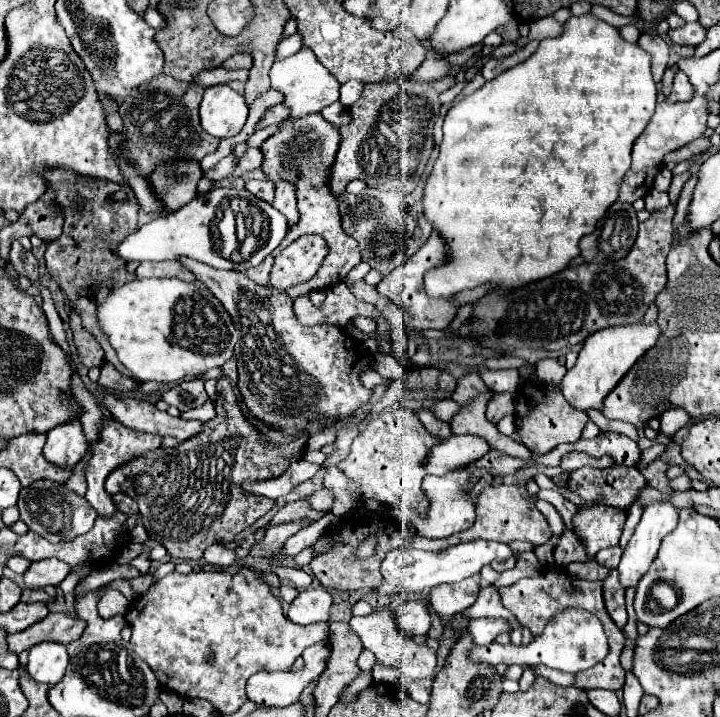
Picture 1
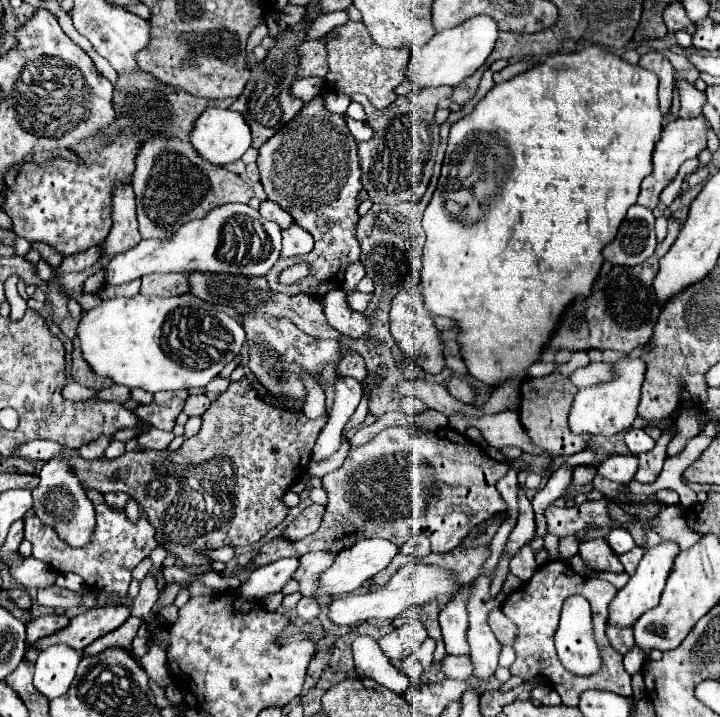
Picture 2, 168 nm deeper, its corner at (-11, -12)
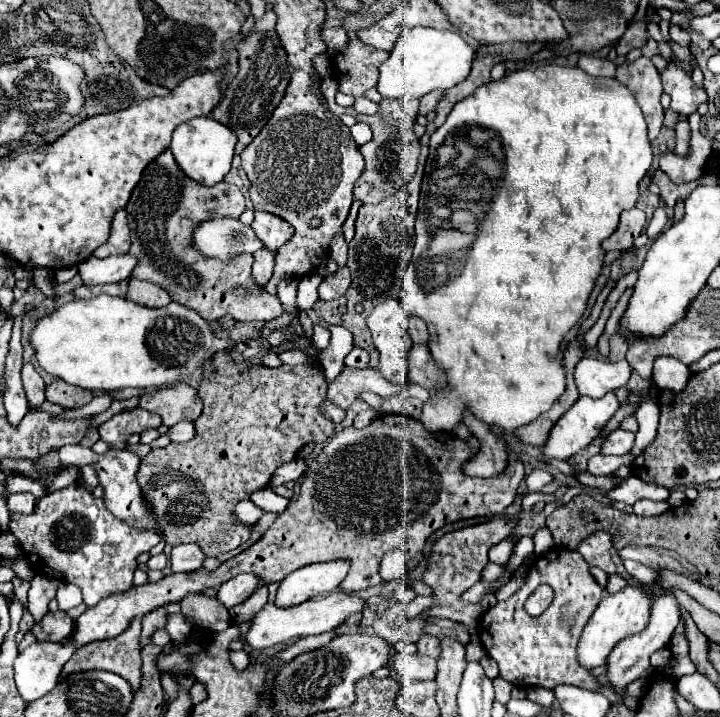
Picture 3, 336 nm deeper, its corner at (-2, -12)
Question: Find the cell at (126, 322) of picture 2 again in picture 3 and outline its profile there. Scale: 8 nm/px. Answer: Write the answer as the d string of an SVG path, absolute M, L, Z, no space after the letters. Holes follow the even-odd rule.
M100 294L90 300L70 300L62 304L52 314L44 316L30 336L30 342L36 348L36 360L46 372L62 378L68 384L94 392L110 392L122 388L160 388L184 382L188 376L194 374L198 366L204 364L204 360L212 356L214 340L216 332L210 328L210 324L202 320L198 312L178 302L170 302L168 306L158 310L108 294Z

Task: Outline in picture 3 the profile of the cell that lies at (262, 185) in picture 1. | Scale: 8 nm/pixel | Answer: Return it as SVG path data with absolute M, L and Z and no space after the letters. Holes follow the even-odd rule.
M254 212L252 228L256 236L264 242L264 246L270 250L282 248L294 234L294 228L286 220L268 212Z

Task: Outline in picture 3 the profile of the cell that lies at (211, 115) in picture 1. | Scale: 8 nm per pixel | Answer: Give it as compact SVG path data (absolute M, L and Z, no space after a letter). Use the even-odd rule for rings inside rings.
M198 116L198 118L192 118L188 122L182 122L174 130L170 150L186 176L190 176L206 186L214 186L230 170L236 140L238 138L234 136L234 132L230 132L230 128L226 128L224 124L218 124L218 120L214 120L212 116Z

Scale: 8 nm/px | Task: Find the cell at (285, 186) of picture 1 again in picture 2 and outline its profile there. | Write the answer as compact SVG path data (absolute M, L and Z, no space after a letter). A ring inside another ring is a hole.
M293 224L291 228L287 228L287 232L283 232L283 248L281 248L281 258L287 256L301 256L311 252L313 248L313 240L311 234L303 228L299 228L297 224Z

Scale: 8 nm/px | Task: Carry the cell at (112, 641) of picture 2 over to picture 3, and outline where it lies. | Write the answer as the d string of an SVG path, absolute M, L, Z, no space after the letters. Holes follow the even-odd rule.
M134 618L130 622L130 628L122 632L122 636L110 638L110 640L100 640L100 642L90 642L74 652L74 656L68 660L66 668L62 670L62 678L72 674L72 672L82 672L82 670L108 670L114 674L120 674L126 678L134 690L140 690L142 686L142 658L140 658L140 618Z

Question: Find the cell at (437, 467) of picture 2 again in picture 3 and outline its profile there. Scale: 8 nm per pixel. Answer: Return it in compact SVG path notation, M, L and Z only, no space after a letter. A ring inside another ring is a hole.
M386 414L380 416L376 422L370 426L358 430L354 426L344 428L342 432L334 434L322 448L322 452L314 458L308 478L302 482L302 494L298 500L290 502L290 506L278 516L278 520L268 528L268 532L250 548L240 552L238 556L230 558L224 562L220 568L208 572L208 570L194 570L194 572L182 572L182 574L170 574L164 576L160 582L154 584L142 584L142 586L132 586L126 592L108 596L100 604L86 608L76 618L74 632L70 640L66 642L68 646L80 648L84 644L96 642L96 640L106 640L122 634L130 620L134 616L144 616L146 612L166 606L168 602L180 602L186 594L190 592L204 592L206 588L220 586L226 580L244 574L244 572L254 572L262 578L262 582L270 584L276 580L284 580L290 572L314 564L314 562L328 562L328 560L338 560L338 558L348 558L352 560L352 570L348 572L346 580L340 584L340 590L344 592L358 592L366 590L370 586L378 586L382 582L378 574L378 566L382 556L392 550L392 548L402 548L406 552L406 570L412 570L418 566L418 562L424 558L424 546L426 540L440 530L446 524L458 522L458 520L468 520L476 516L496 516L504 512L516 498L516 490L520 480L524 478L524 468L520 458L512 452L512 446L508 446L508 468L502 476L484 480L484 478L470 478L464 474L464 464L470 460L472 452L480 448L478 440L472 436L470 440L460 440L454 432L430 432L422 426L422 422L404 416L404 414ZM408 536L408 546L398 546L404 538Z

